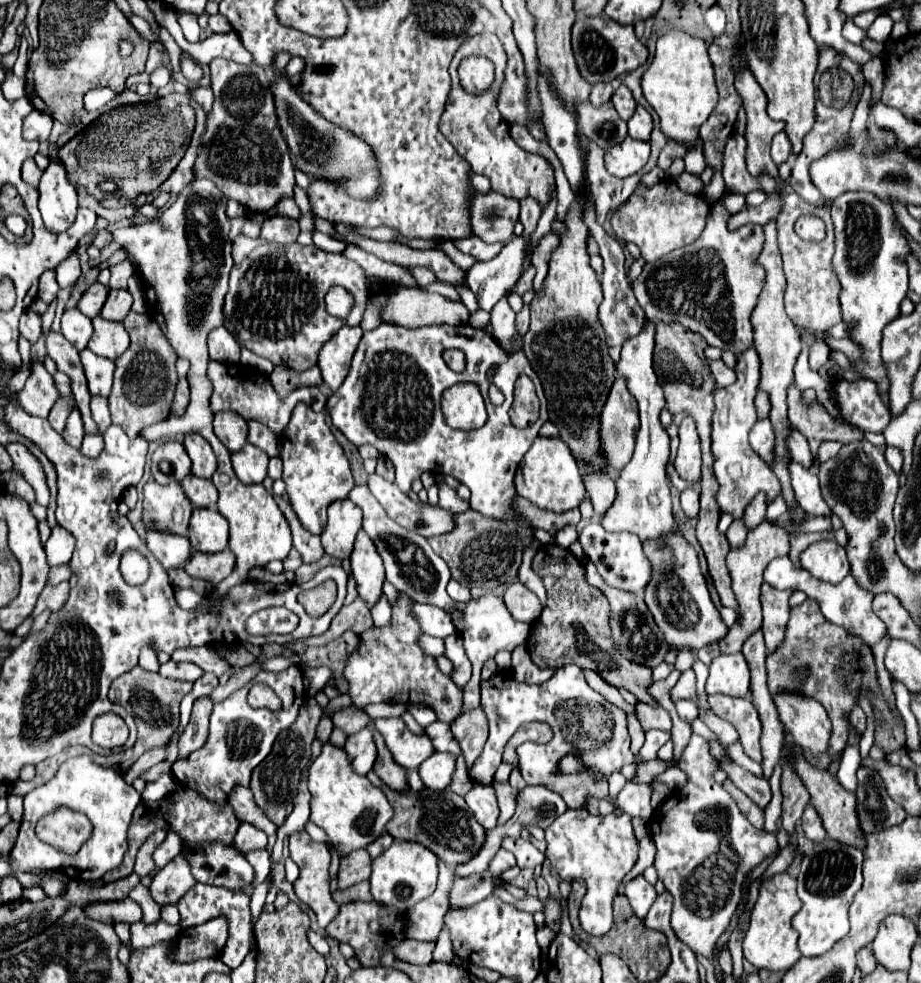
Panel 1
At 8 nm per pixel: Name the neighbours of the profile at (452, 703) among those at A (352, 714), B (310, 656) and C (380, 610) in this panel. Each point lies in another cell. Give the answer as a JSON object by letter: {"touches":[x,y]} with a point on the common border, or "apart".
{"A":{"touches":[358,708]},"B":{"touches":[345,664]},"C":{"touches":[389,620]}}

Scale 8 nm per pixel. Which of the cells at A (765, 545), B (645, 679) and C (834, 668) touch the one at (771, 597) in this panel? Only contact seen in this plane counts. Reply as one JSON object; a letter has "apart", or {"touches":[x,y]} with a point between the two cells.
{"A":{"touches":[760,605]},"B":"apart","C":{"touches":[784,633]}}

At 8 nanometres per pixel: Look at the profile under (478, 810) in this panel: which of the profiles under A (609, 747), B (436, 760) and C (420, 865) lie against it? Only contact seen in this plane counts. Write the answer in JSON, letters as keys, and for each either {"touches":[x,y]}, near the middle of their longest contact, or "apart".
{"A":{"touches":[482,783]},"B":"apart","C":"apart"}

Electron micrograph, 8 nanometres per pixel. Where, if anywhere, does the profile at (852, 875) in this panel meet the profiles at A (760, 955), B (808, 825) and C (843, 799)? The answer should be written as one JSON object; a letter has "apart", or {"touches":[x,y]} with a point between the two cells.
{"A":{"touches":[794,915]},"B":{"touches":[818,841]},"C":{"touches":[845,844]}}

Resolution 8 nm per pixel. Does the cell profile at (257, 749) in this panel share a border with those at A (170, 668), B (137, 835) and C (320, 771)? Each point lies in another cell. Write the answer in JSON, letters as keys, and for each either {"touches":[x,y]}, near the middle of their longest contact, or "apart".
{"A":"apart","B":{"touches":[203,795]},"C":"apart"}

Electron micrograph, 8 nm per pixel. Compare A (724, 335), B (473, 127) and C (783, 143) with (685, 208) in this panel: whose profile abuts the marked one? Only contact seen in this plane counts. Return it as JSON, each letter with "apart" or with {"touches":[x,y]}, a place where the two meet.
{"A":{"touches":[686,245]},"B":"apart","C":"apart"}

